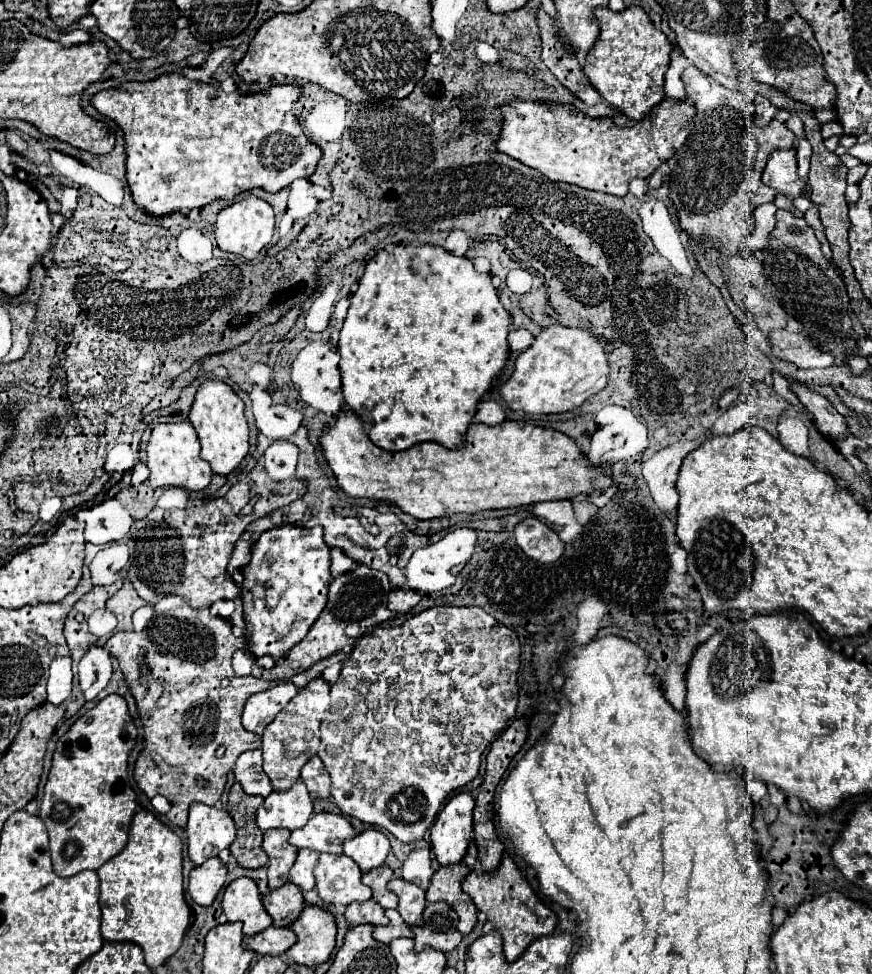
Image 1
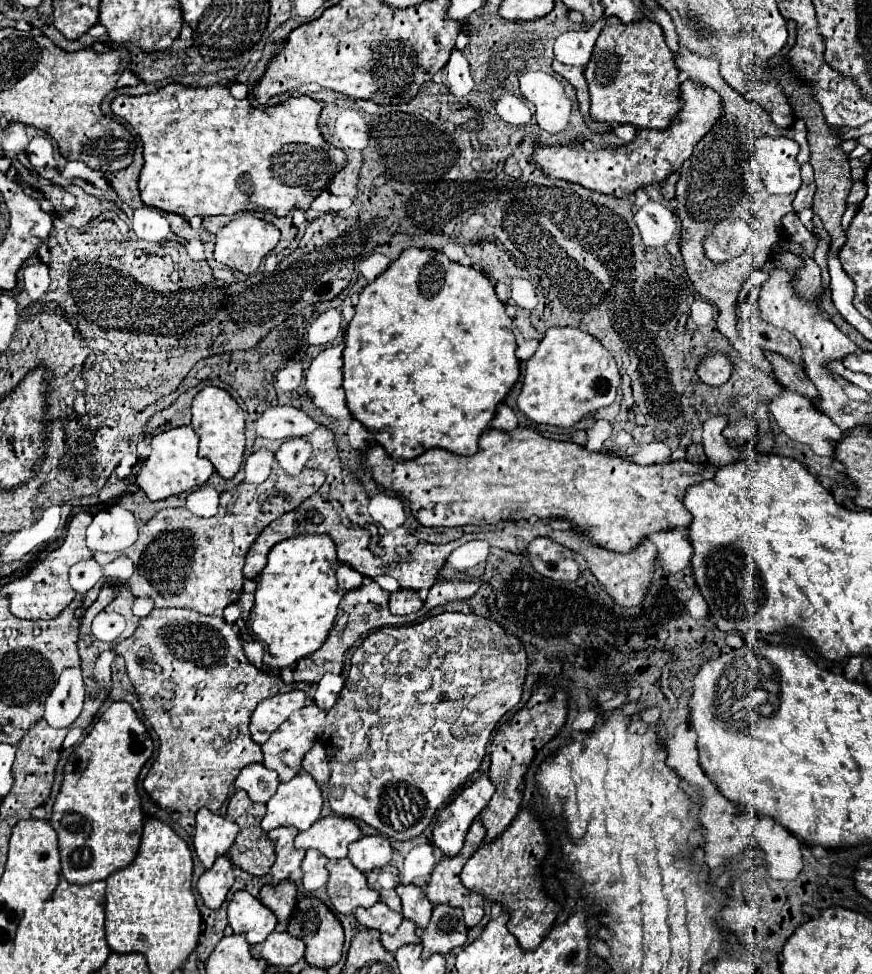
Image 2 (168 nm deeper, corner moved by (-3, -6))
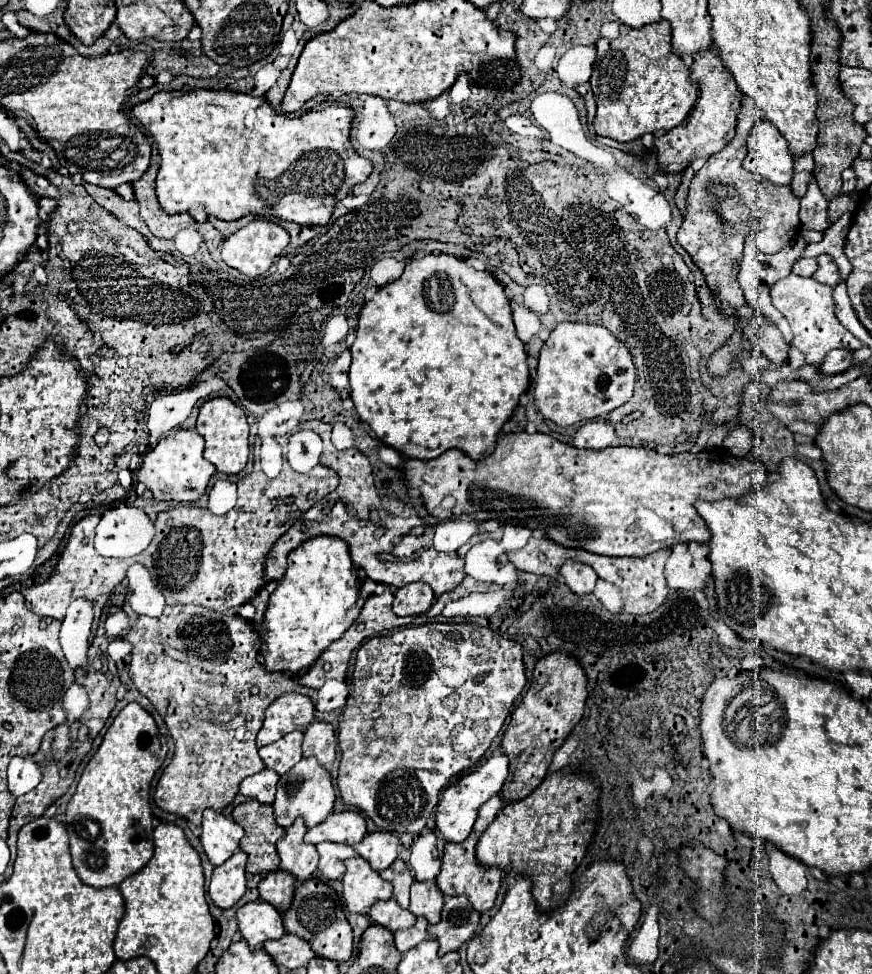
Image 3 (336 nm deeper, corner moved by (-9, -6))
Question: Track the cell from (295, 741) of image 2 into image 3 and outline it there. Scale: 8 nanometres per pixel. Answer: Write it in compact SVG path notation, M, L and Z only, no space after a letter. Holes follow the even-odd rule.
M304 731L288 733L282 739L264 745L260 749L260 757L264 759L268 769L274 769L278 775L284 775L302 759L302 739L304 739Z

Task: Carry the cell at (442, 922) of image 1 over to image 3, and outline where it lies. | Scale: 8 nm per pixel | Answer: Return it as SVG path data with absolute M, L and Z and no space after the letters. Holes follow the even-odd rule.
M448 897L442 909L442 921L438 925L428 925L428 933L438 939L438 955L460 949L462 943L470 941L476 933L480 913L470 907L466 897Z

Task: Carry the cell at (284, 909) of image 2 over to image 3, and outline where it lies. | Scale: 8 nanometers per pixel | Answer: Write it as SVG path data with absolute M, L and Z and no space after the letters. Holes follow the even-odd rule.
M274 871L264 875L264 879L258 885L258 891L262 901L274 905L278 913L286 913L286 909L292 905L294 899L296 879L286 871Z

